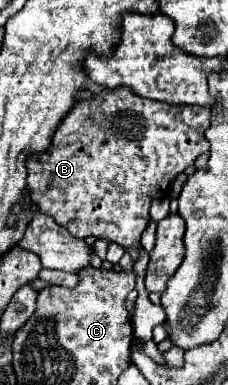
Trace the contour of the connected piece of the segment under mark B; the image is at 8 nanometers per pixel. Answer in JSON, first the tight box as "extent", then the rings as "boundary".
{"extent":[28,88,210,250],"boundary":[[[116,88],[112,92],[100,92],[96,94],[94,98],[90,100],[80,100],[72,112],[62,120],[62,124],[58,126],[56,134],[54,134],[54,140],[52,140],[52,146],[38,154],[38,158],[30,158],[28,160],[28,186],[30,186],[30,198],[32,202],[42,210],[42,214],[48,214],[52,216],[60,226],[64,226],[72,236],[76,238],[88,238],[88,236],[94,236],[94,238],[104,238],[108,242],[116,242],[120,246],[124,246],[126,250],[136,246],[140,242],[140,236],[144,232],[144,228],[148,226],[150,222],[150,216],[148,216],[148,210],[150,210],[150,204],[152,200],[158,200],[158,198],[164,198],[166,196],[166,190],[170,186],[170,182],[182,174],[188,166],[194,164],[194,160],[208,150],[208,140],[204,138],[204,132],[210,124],[210,106],[170,106],[170,104],[164,104],[164,102],[154,102],[154,100],[148,100],[148,98],[142,98],[142,96],[136,96],[132,90],[126,90],[126,88]]]}

